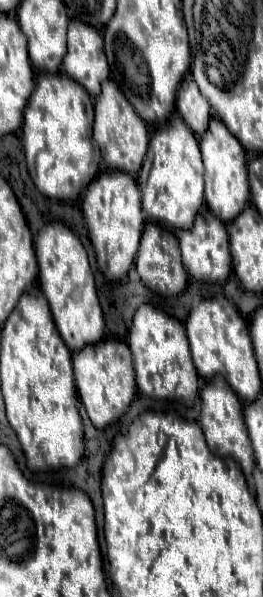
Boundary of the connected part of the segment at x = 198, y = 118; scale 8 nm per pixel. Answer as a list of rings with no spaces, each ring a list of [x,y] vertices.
[[[186,75],[180,83],[176,109],[196,135],[202,135],[206,131],[208,119],[212,117],[210,103],[208,103],[208,99],[204,99],[200,89],[196,87],[196,81],[190,75]]]

